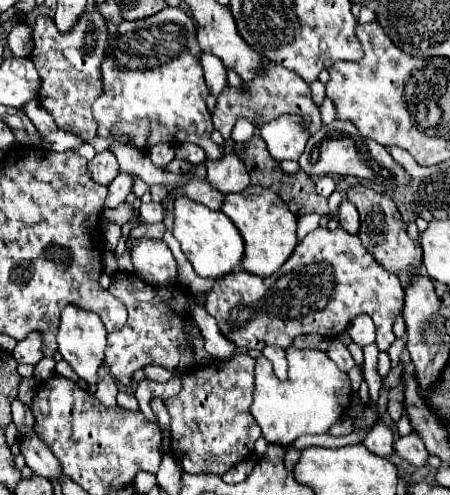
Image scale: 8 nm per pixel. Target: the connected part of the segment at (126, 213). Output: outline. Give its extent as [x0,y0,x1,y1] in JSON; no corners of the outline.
[101,202,133,224]

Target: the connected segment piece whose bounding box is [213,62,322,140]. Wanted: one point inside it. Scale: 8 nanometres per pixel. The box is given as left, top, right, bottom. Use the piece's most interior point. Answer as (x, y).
(275, 91)

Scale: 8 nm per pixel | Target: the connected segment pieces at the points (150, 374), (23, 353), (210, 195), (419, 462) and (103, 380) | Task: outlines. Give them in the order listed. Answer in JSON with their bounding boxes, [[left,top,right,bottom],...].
[[143,366,173,382],[13,334,43,366],[177,178,223,210],[395,432,427,466],[95,366,117,408]]

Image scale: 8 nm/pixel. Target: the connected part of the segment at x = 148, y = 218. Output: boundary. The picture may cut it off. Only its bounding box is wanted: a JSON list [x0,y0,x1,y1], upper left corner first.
[141,204,163,222]

